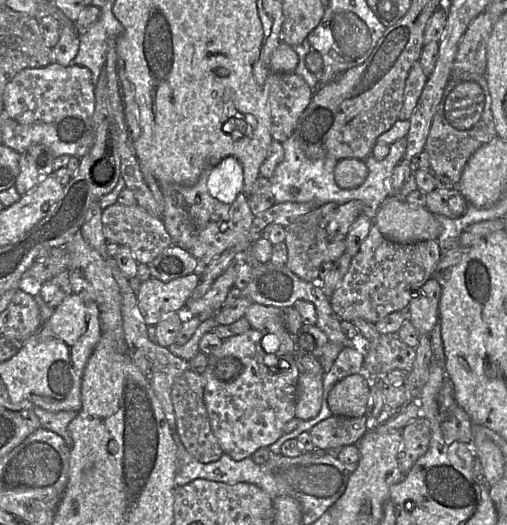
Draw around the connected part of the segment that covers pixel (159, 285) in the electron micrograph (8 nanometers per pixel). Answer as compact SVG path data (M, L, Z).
M197 271L168 282L152 277L142 281L136 298L143 322L147 326L156 325L168 314L182 312L200 280Z

